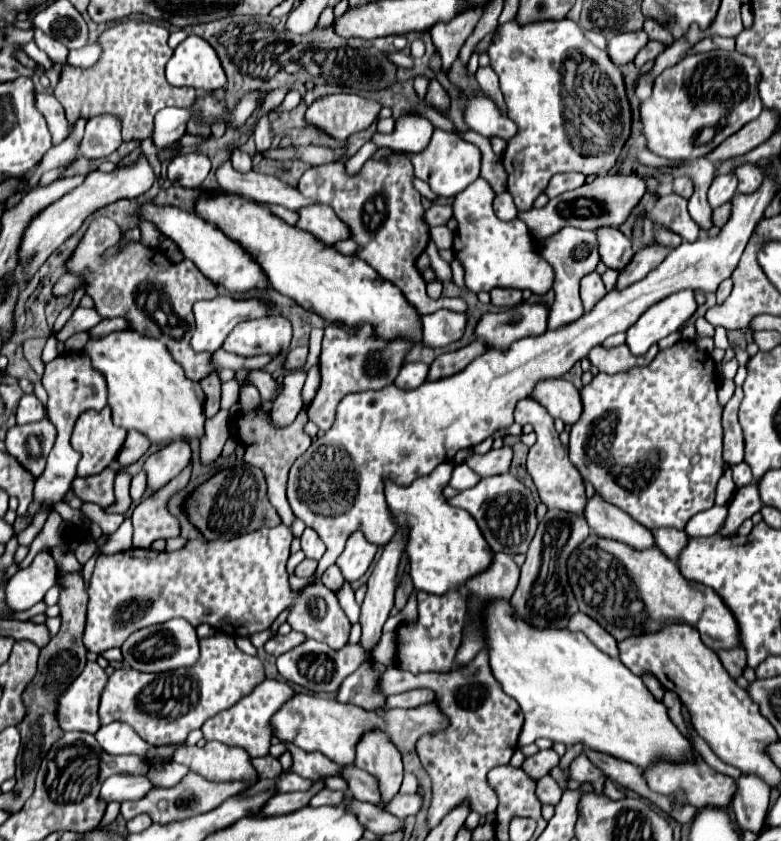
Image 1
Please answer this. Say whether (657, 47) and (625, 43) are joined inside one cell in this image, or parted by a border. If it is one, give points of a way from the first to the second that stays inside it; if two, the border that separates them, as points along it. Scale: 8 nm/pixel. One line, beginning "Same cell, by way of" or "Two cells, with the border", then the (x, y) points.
Two cells, with the border (634, 62), (635, 58), (637, 57), (637, 54), (639, 54), (639, 52), (650, 41)

